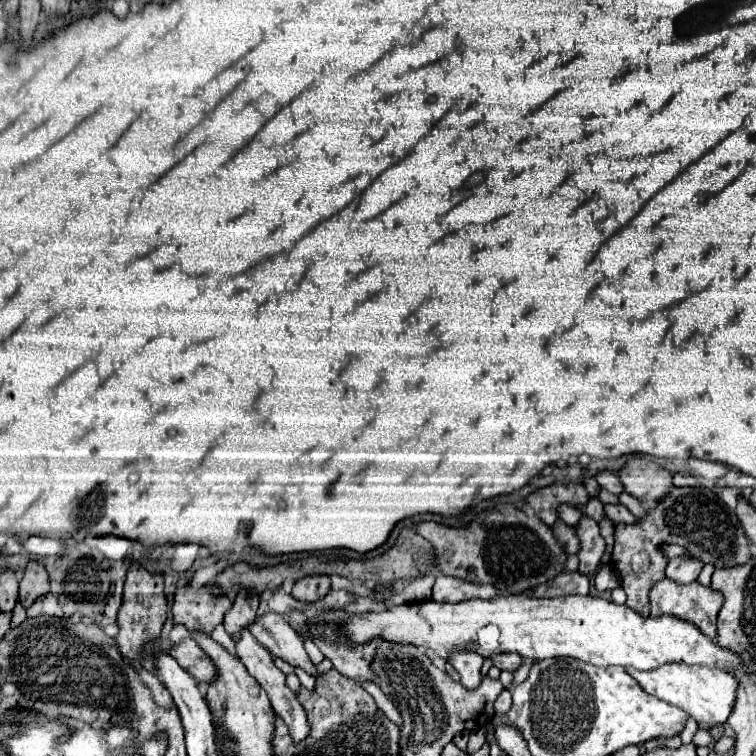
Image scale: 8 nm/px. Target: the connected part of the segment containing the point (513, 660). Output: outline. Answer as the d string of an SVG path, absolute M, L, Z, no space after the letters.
M506 653L506 655L494 655L494 665L500 669L500 671L518 671L518 667L522 665L522 657L520 655L512 655L512 653Z

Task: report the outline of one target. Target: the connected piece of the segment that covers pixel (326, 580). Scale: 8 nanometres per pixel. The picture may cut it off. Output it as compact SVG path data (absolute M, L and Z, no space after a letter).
M312 575L312 577L302 577L298 583L294 583L292 597L298 601L306 603L316 603L324 599L330 591L330 577L328 575Z

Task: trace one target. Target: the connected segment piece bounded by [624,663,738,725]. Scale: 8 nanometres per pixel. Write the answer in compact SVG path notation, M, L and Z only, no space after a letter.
M666 663L656 671L636 671L634 667L624 667L624 669L628 669L628 675L632 675L646 693L684 709L686 713L692 715L696 723L710 723L710 725L724 723L734 707L738 681L720 669L684 667L684 663Z

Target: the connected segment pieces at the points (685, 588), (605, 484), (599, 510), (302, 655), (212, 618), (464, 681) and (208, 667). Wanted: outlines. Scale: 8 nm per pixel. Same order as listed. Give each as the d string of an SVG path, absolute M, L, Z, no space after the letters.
M662 579L660 583L656 583L652 589L650 589L650 615L672 615L672 617L678 617L678 619L684 619L684 621L690 621L692 625L696 625L704 635L716 639L716 617L718 617L718 611L722 607L722 595L714 593L710 587L702 587L698 581L690 583L690 585L676 585L672 579Z
M608 471L598 473L596 481L600 483L600 487L602 487L602 489L606 489L606 491L610 491L610 493L614 493L614 495L624 493L624 487L622 487L622 483L620 483L618 475L614 475L614 473L608 473Z
M590 499L584 507L580 507L580 511L584 511L588 517L592 517L596 523L600 523L604 517L606 517L606 513L604 513L604 507L602 507L602 503L598 501L598 499Z
M264 615L250 627L250 633L258 639L258 643L262 643L262 647L266 647L272 653L272 657L280 657L292 667L304 669L312 677L320 677L316 667L308 659L298 633L284 621L282 615Z
M210 585L190 591L190 587L180 587L174 597L172 615L174 623L184 625L188 631L212 633L216 625L222 623L224 613L232 607L226 597L214 597Z
M462 651L462 653L452 655L448 663L460 675L460 685L462 687L472 691L472 689L476 689L480 685L480 681L482 681L480 669L482 669L482 663L484 663L484 659L480 655L474 655L472 651Z
M184 639L180 645L172 649L172 657L184 667L198 683L210 685L216 679L216 667L212 659L196 645L194 639Z

